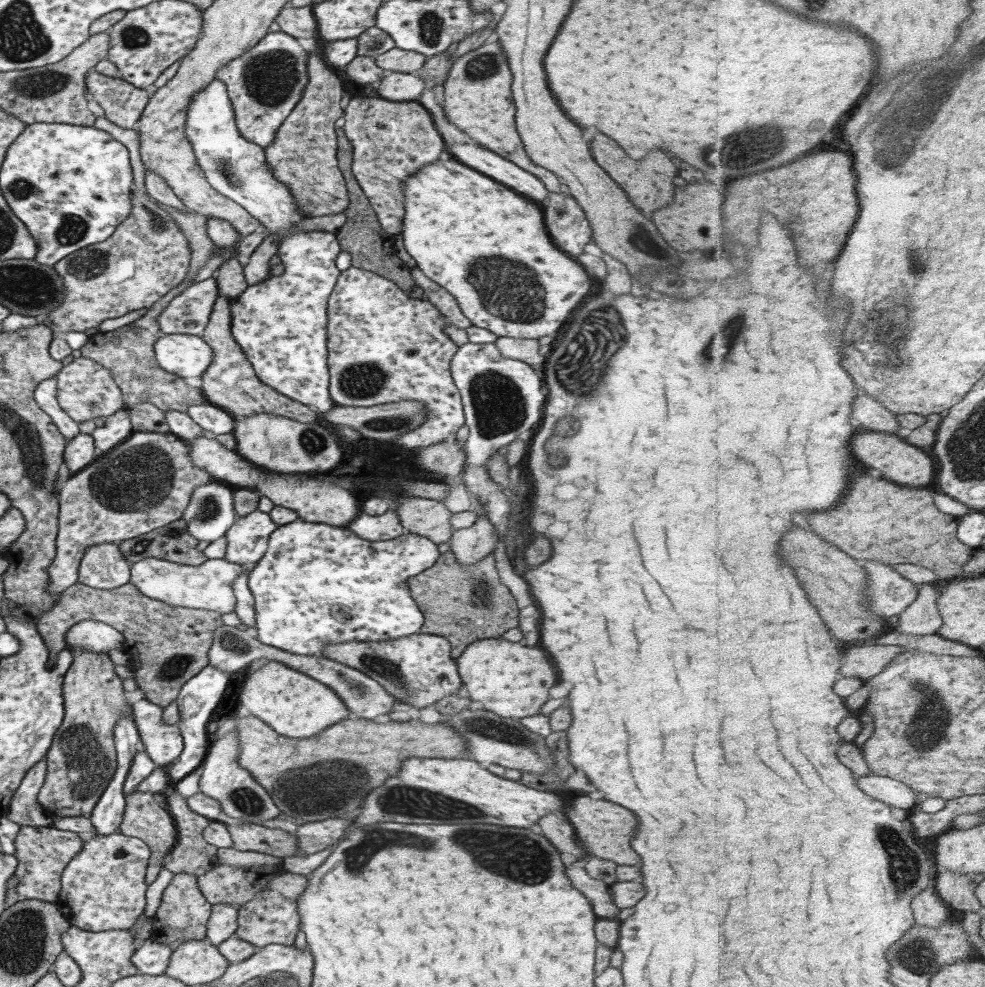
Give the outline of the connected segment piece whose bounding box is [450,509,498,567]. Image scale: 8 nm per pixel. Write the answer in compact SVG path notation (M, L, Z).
M482 509L474 526L453 531L450 540L451 551L460 565L468 567L488 557L497 546L498 537L495 526Z

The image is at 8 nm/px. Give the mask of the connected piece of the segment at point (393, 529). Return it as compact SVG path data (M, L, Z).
M392 505L382 515L371 516L363 509L347 526L354 534L370 541L389 541L402 536L406 530L401 525L395 506Z

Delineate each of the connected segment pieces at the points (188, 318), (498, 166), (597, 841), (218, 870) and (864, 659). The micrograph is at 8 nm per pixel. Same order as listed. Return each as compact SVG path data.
M213 277L192 284L162 311L159 316L160 330L166 335L202 335L218 296L217 280Z
M462 143L446 149L462 164L494 178L496 182L516 190L518 194L534 198L536 202L542 202L548 196L549 190L541 180L490 149Z
M571 796L564 812L568 814L567 819L572 822L574 832L584 845L588 857L603 858L617 865L640 864L638 854L630 846L630 840L634 838L634 832L638 828L638 820L634 818L634 812L622 806L616 806L614 802L592 800L586 796L577 796L575 799Z
M218 864L197 877L197 883L211 905L233 904L240 909L252 898L257 898L267 888L269 880L285 871L278 865L237 867Z
M862 645L844 648L843 677L856 677L865 681L882 674L894 659L906 652L898 645Z

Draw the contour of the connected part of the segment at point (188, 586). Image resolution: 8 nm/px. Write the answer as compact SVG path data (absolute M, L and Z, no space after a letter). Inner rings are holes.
M148 558L131 565L130 583L147 597L180 608L202 609L220 614L234 612L237 600L234 582L251 566L240 566L225 559L209 559L200 566L185 566L158 558Z

